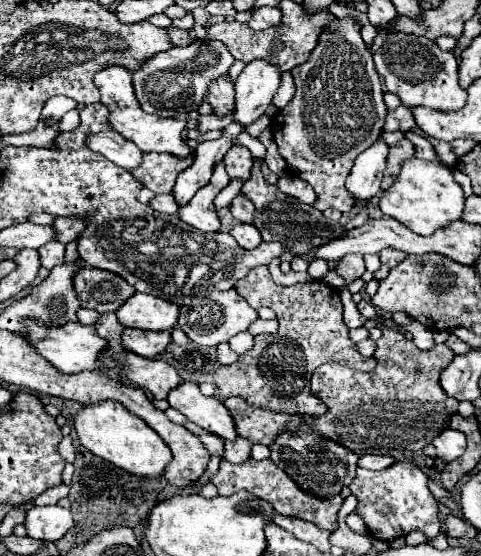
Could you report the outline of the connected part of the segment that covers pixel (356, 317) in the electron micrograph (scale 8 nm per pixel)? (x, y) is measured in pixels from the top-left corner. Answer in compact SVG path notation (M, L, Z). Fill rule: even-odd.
M343 286L339 290L339 294L341 294L341 300L343 300L343 306L345 308L343 319L347 327L352 329L363 326L367 319L359 313L356 304L352 300L351 292L345 290L345 286Z

